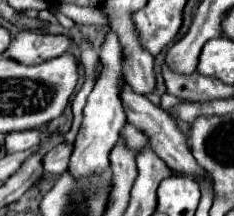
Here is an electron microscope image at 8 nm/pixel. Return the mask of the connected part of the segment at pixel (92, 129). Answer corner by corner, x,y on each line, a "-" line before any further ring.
110,31
106,35
106,41
100,49
100,59
104,63
104,69
92,89
92,93
88,95
88,103
84,107
84,121
82,121
82,127
80,127
80,133
76,137
76,143
74,143
74,151
70,155
70,165
68,165
68,171
80,179
84,175
102,175
104,171
108,171
110,167
110,151
112,147
116,145
116,141
120,139
120,129
124,127
126,123
126,115
124,115
124,109
122,109
122,103
120,103
120,79
122,77
122,47
118,43
118,37

